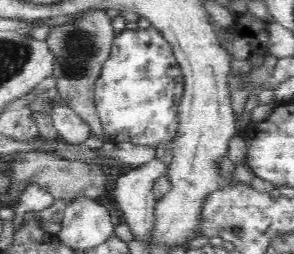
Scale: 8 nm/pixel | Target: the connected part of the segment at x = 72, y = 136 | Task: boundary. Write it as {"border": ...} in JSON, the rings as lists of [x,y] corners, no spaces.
{"border":[[[54,103],[49,110],[54,128],[59,134],[61,142],[80,144],[90,134],[90,125],[78,116],[70,107],[60,103]]]}

